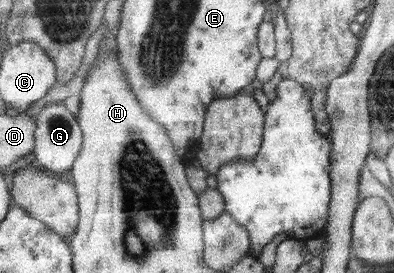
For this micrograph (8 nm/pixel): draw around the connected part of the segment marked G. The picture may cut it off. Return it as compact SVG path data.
M62 101L49 103L39 112L35 131L37 145L33 154L45 171L57 176L63 176L66 172L70 172L82 152L83 140L83 129L79 120L64 107Z

